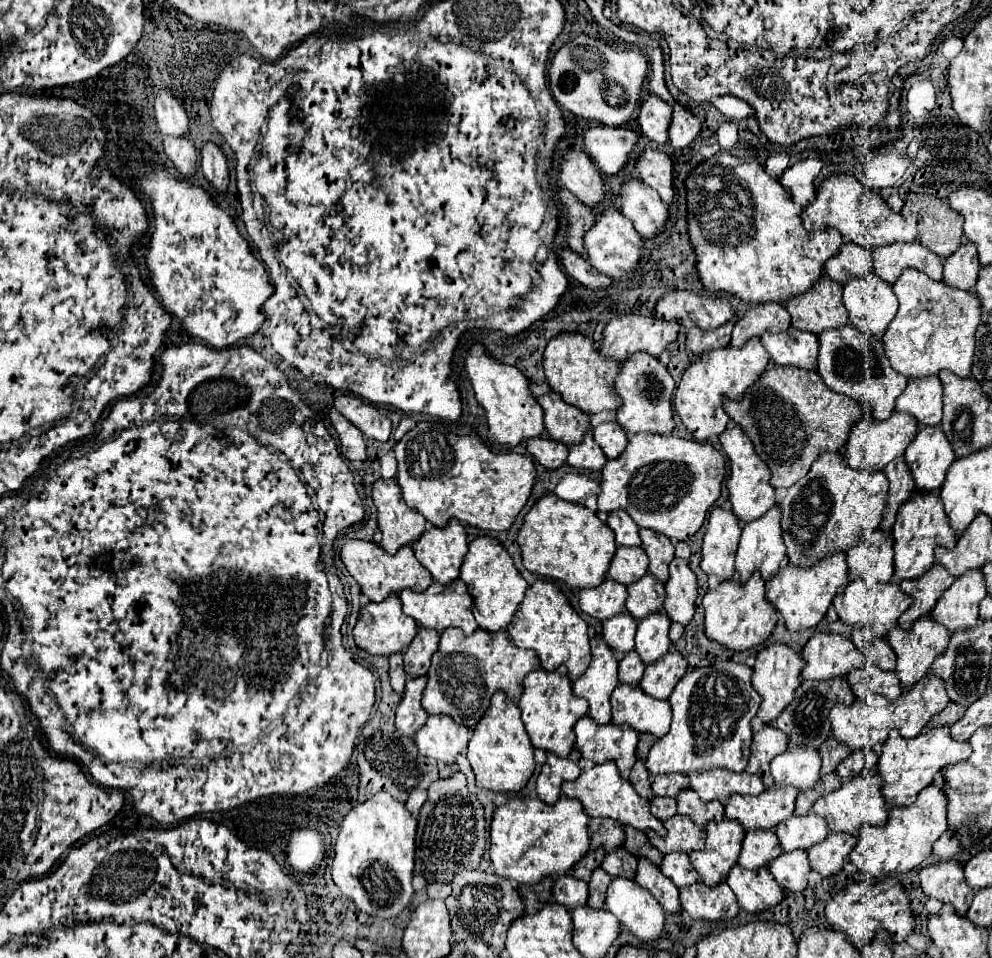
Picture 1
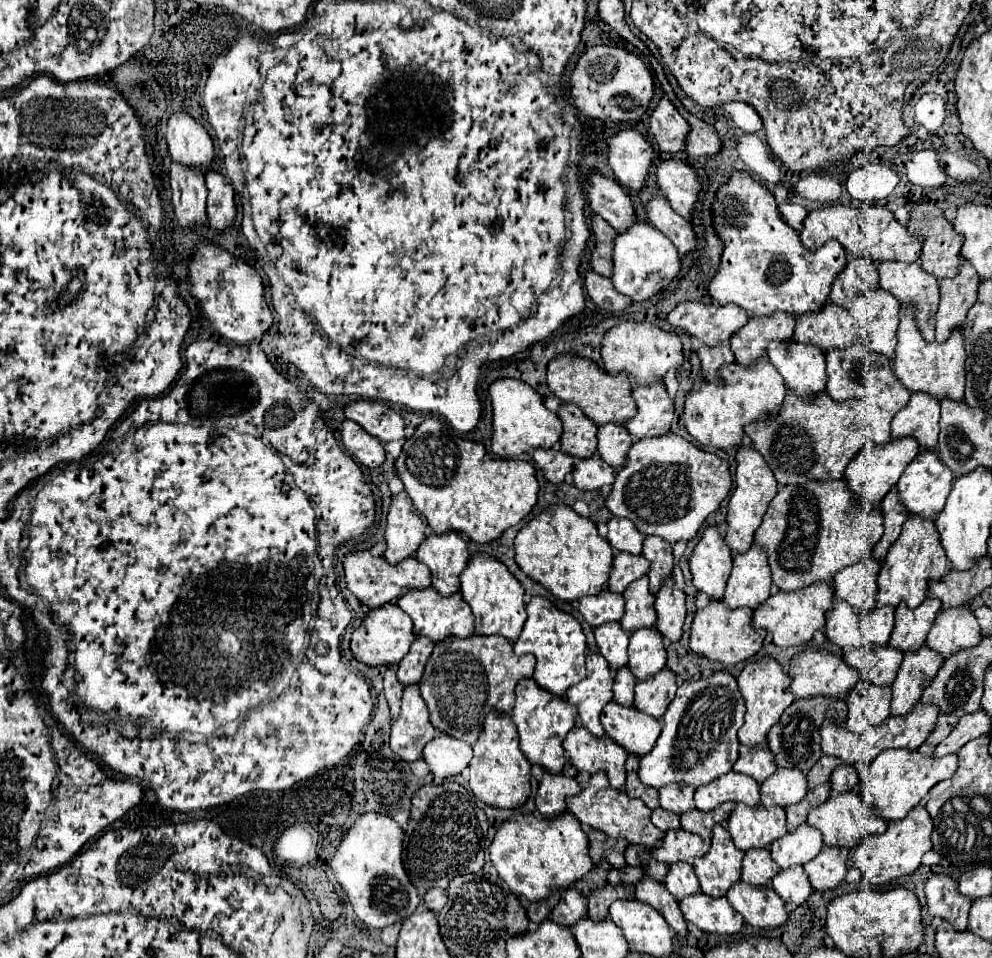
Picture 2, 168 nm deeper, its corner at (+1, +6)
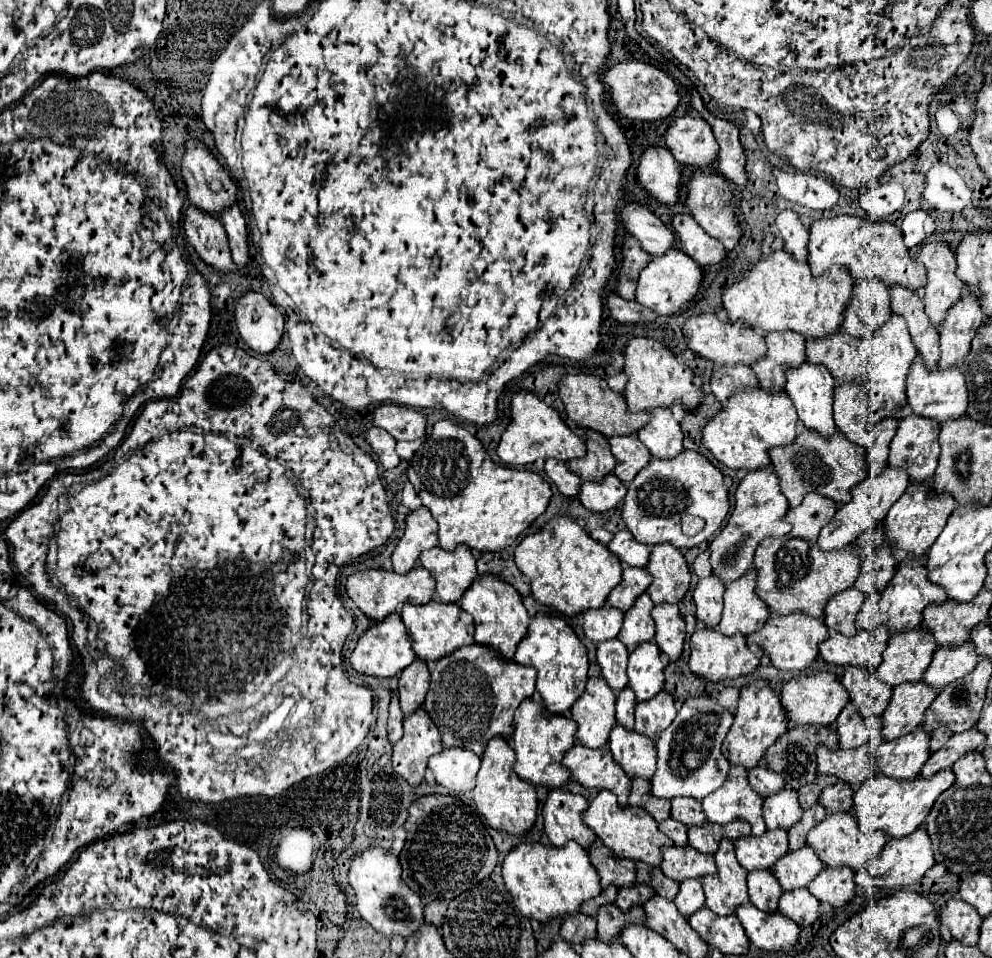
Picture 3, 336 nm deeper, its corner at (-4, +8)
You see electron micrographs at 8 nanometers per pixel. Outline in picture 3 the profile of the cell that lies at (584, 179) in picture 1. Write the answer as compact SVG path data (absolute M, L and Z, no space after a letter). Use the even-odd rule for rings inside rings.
M629 201L619 209L619 219L629 235L639 239L649 255L665 253L675 245L675 235L639 201Z

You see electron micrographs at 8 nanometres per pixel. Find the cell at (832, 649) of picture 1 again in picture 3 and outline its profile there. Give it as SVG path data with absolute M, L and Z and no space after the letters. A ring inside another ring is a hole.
M831 671L793 677L781 689L781 703L787 709L787 717L797 725L805 725L805 723L831 725L847 701L849 701L849 691L843 687L841 679Z

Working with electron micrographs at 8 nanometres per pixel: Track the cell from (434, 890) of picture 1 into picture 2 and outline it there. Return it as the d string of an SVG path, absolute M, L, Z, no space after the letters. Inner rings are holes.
M430 889L430 891L424 895L424 907L426 907L428 911L438 913L444 905L446 905L446 891L444 891L444 889Z

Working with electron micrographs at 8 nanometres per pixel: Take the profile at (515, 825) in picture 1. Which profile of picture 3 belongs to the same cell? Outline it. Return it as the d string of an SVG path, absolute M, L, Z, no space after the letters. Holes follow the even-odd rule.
M573 839L563 847L543 845L541 841L521 841L505 855L501 869L505 887L511 891L515 907L525 917L535 917L541 923L557 915L563 917L567 913L575 913L583 901L601 893L599 873L589 861L587 849Z

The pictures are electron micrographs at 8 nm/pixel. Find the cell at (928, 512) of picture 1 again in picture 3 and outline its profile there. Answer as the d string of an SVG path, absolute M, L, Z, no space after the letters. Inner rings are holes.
M909 555L909 559L901 561L897 565L897 571L893 575L893 579L889 581L889 585L885 587L885 591L879 595L879 617L871 618L864 617L864 602L861 605L861 611L857 615L856 626L859 630L873 631L877 625L885 623L889 627L891 633L897 633L897 631L905 631L905 629L913 629L921 623L923 619L923 609L929 605L929 603L943 603L947 599L947 593L937 585L937 583L931 583L929 581L929 571L927 571L927 565L925 565L925 555Z

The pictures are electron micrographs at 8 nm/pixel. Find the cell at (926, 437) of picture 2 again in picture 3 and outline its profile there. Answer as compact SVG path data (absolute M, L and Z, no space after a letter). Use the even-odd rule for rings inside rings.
M921 415L901 419L891 441L889 465L905 467L911 481L927 481L937 467L939 423Z

